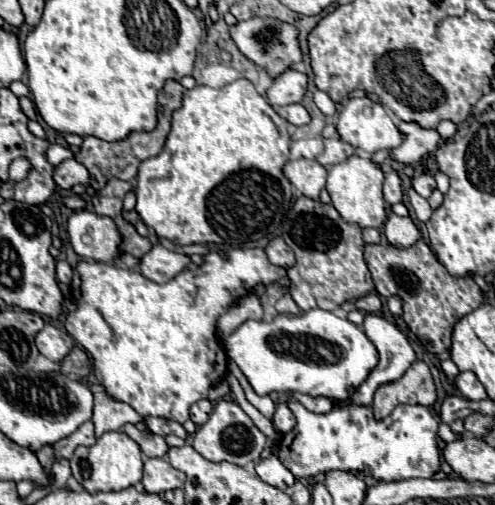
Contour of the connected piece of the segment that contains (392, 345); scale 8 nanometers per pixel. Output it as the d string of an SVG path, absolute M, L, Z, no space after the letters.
M365 314L365 320L363 320L363 332L367 334L367 338L373 342L373 346L377 348L379 352L379 364L375 366L375 370L371 370L371 374L367 376L367 380L355 388L355 392L347 398L345 404L351 404L351 406L371 406L373 402L373 394L379 386L383 384L389 384L389 382L395 382L399 380L407 370L409 366L415 362L415 350L411 348L409 340L405 338L405 334L389 320L385 320L383 316L377 316L377 314Z

